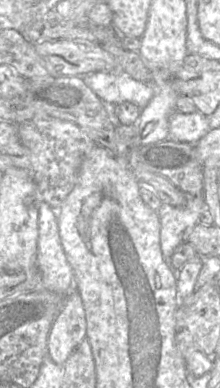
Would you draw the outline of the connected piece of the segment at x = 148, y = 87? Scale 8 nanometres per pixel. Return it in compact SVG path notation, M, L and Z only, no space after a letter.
M98 71L83 77L83 81L108 106L131 102L142 109L154 95L151 83L138 81L123 71Z

